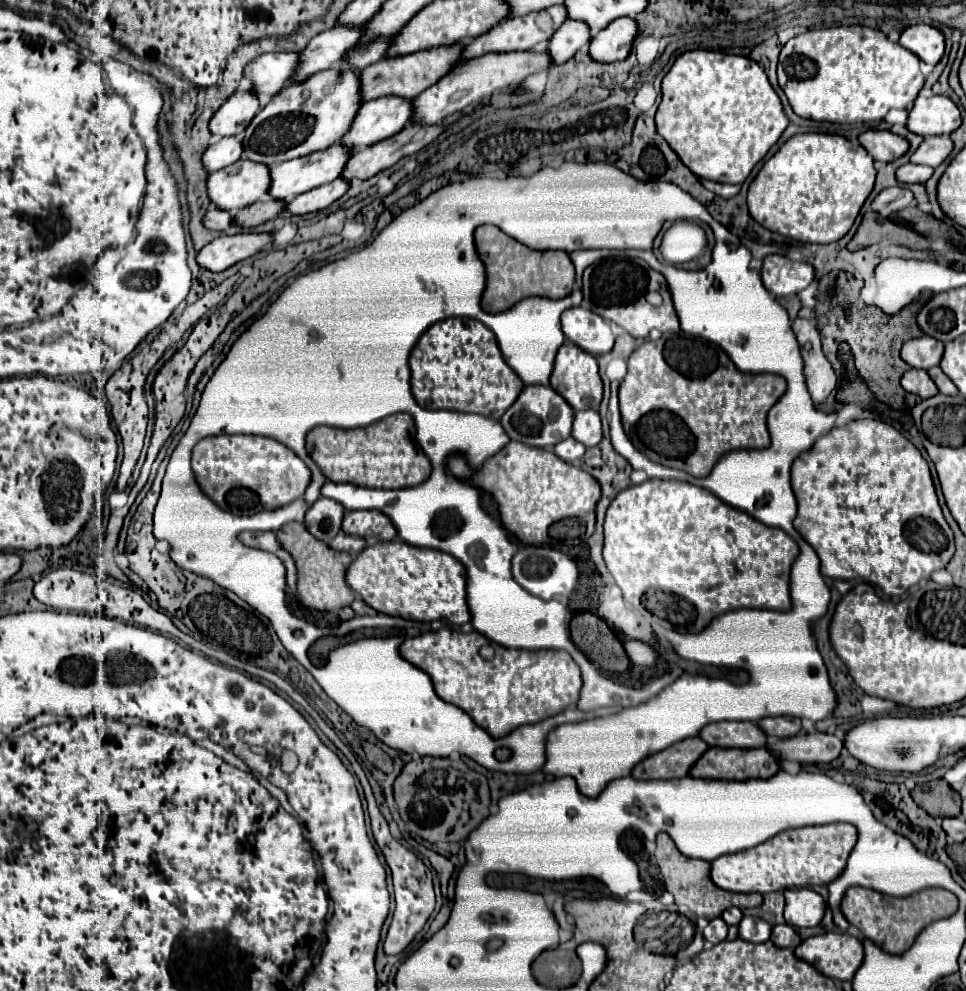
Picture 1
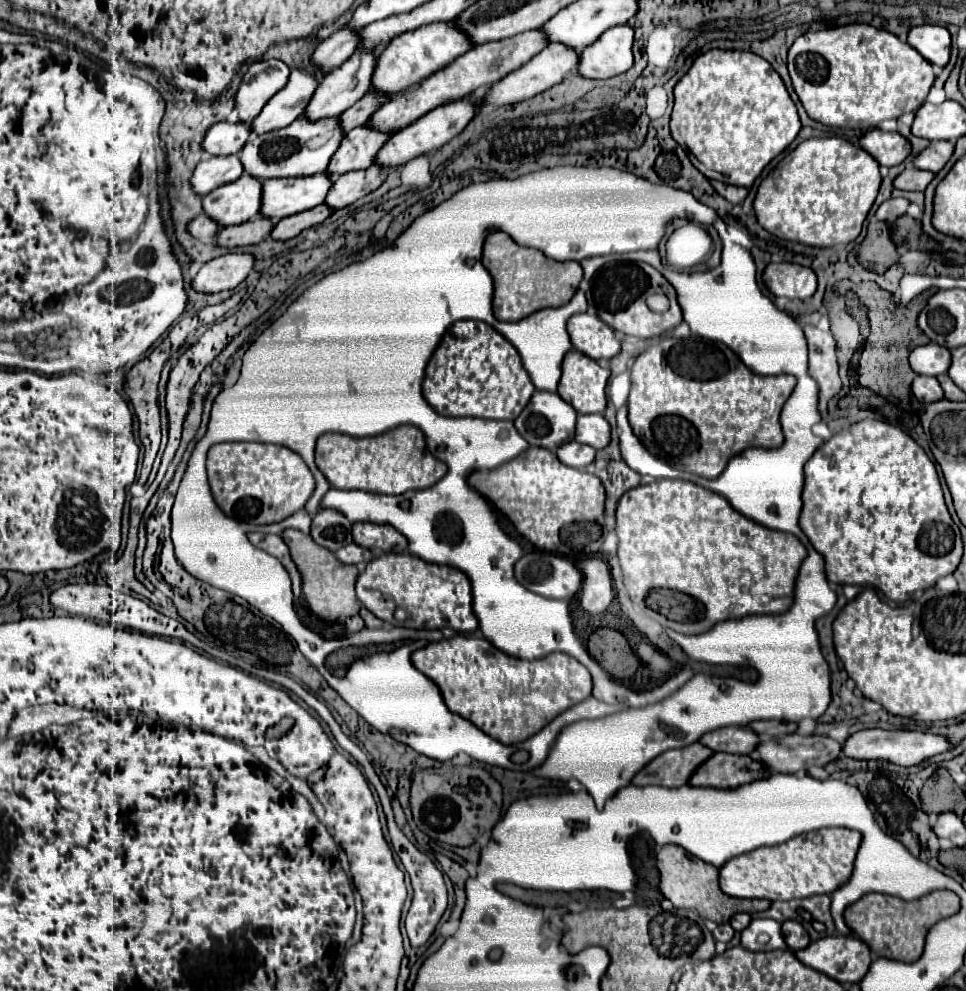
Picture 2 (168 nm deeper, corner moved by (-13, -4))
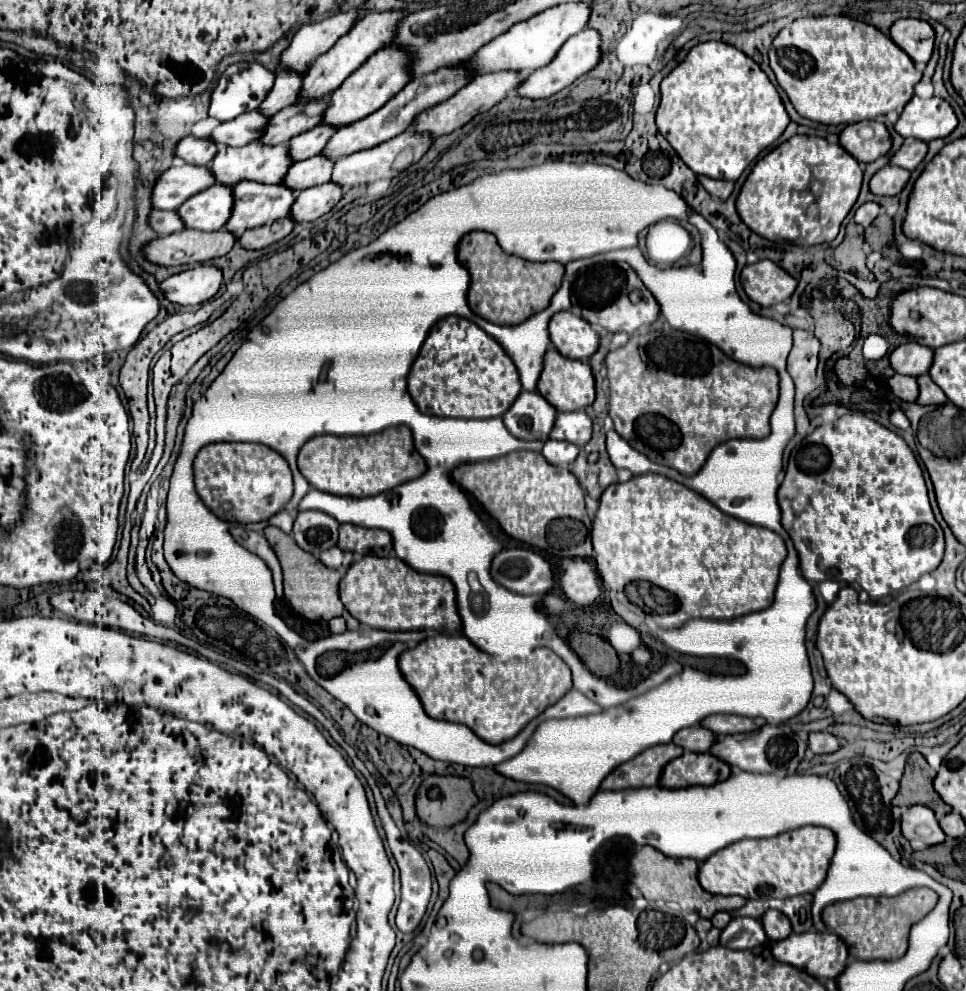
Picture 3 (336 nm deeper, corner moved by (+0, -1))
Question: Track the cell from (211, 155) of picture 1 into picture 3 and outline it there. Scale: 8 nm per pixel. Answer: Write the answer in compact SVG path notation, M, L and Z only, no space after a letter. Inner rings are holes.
M170 166L152 188L152 208L176 210L190 196L210 188L216 180L204 166Z

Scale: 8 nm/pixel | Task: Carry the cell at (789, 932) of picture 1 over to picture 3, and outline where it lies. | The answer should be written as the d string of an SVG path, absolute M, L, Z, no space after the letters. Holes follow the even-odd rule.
M766 910L762 914L762 926L766 936L774 942L778 942L780 938L788 938L788 934L792 934L790 920L780 910Z

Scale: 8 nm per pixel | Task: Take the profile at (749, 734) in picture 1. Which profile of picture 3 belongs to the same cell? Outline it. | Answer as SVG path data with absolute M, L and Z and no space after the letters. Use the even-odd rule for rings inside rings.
M702 726L684 728L672 738L672 742L676 746L690 750L690 752L708 752L714 740L716 740L716 736L710 730L704 730Z

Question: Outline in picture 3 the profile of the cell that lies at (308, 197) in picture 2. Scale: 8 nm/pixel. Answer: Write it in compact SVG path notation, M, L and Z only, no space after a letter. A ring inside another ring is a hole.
M238 182L232 188L234 204L226 230L240 236L248 228L258 228L288 216L294 202L292 190L284 184L260 186L258 182Z

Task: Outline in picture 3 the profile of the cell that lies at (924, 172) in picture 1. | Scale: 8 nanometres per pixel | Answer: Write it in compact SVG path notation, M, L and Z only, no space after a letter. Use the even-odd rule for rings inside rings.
M884 166L872 176L870 192L876 196L896 196L906 186L908 178L910 178L908 170L896 166Z

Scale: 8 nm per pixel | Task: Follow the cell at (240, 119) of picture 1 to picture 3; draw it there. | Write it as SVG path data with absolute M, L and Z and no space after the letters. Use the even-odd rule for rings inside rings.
M186 136L182 142L176 144L174 156L192 166L208 166L216 156L216 144L206 138Z

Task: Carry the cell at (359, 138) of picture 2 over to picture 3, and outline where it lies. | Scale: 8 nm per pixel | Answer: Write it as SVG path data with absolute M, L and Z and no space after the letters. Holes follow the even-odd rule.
M316 154L316 158L292 164L282 182L290 190L306 190L330 182L330 176L332 176L332 162Z

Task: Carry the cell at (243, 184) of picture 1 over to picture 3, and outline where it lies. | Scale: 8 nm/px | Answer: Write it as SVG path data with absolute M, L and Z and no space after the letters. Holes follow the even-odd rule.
M214 184L202 194L194 194L176 212L184 222L184 228L194 228L202 232L222 230L232 212L232 188Z

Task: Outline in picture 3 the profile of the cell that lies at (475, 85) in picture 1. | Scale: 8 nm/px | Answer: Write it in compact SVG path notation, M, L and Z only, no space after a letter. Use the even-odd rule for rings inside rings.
M408 130L372 150L364 150L360 154L350 154L348 158L336 160L332 168L332 182L340 186L356 186L356 184L372 184L382 178L394 178L402 170L406 170L410 164L418 162L422 154L430 148L430 144L432 144L432 138L428 138L428 134L412 134L412 130Z

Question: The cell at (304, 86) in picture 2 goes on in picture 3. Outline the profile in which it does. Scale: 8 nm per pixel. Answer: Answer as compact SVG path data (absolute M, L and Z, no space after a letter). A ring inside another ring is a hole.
M254 110L252 114L240 114L240 118L234 118L232 122L218 124L212 130L210 140L226 146L244 146L260 138L260 132L266 126L266 122L268 118L260 118L258 110Z

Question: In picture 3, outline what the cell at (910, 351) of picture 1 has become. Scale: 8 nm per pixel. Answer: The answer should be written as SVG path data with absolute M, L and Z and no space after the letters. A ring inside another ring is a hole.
M906 342L890 354L890 364L896 372L906 376L922 376L932 366L932 350L918 342Z

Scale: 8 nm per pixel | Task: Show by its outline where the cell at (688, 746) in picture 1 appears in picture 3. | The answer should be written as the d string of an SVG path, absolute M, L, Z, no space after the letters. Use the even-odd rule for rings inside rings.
M660 744L646 748L636 758L624 762L614 772L610 772L600 790L624 790L624 788L642 788L642 786L656 786L664 766L678 758L684 750L676 744Z

